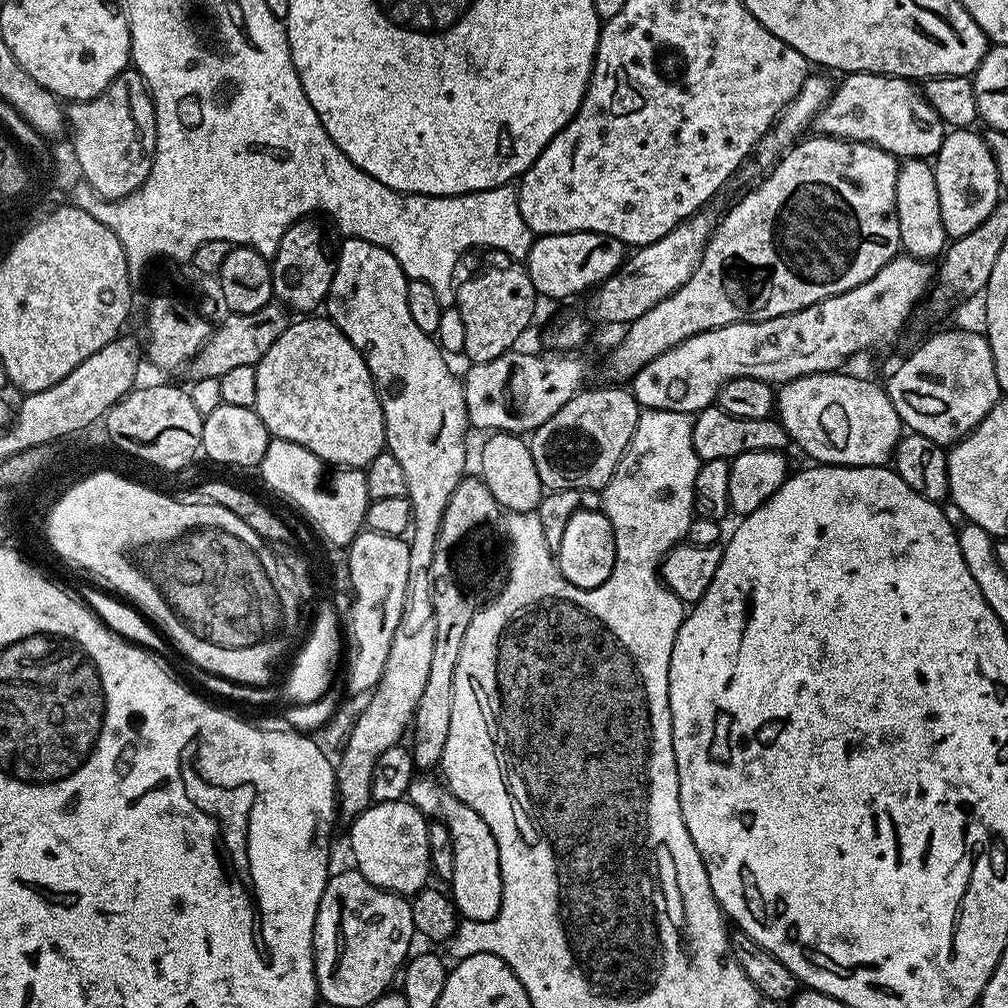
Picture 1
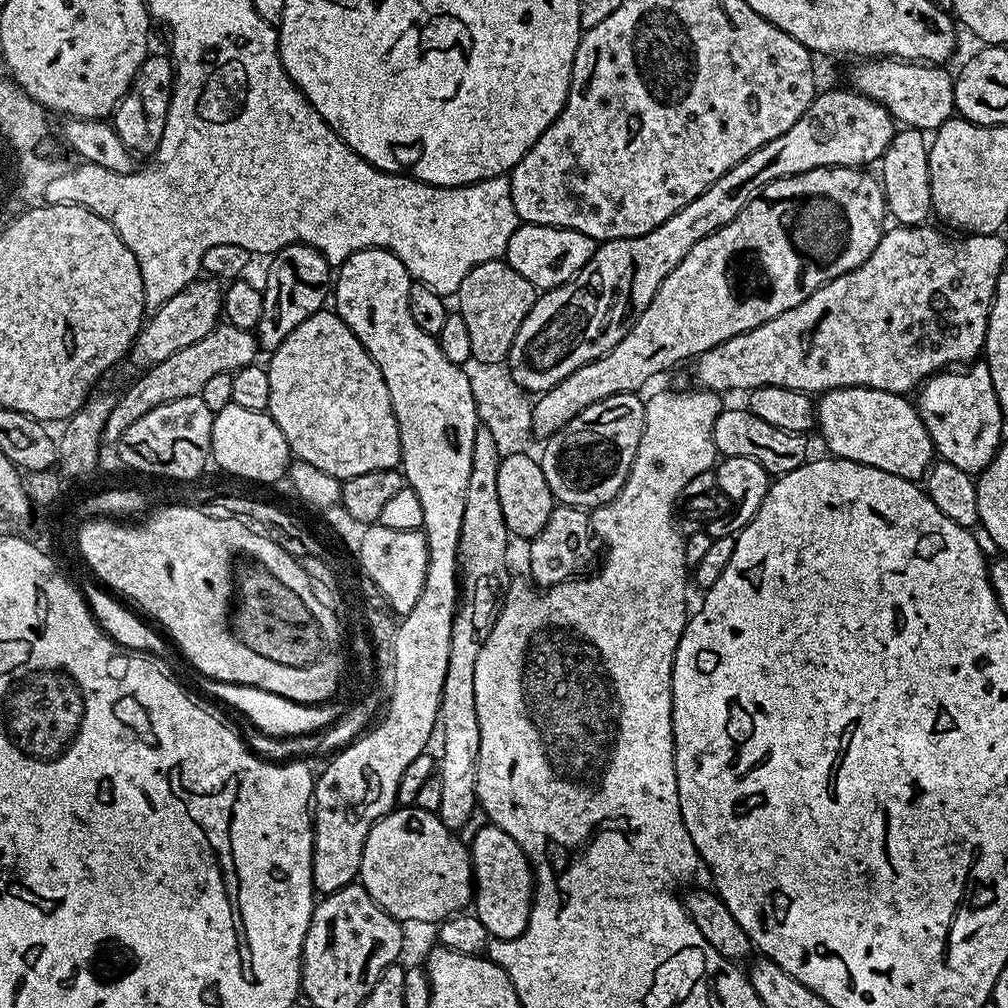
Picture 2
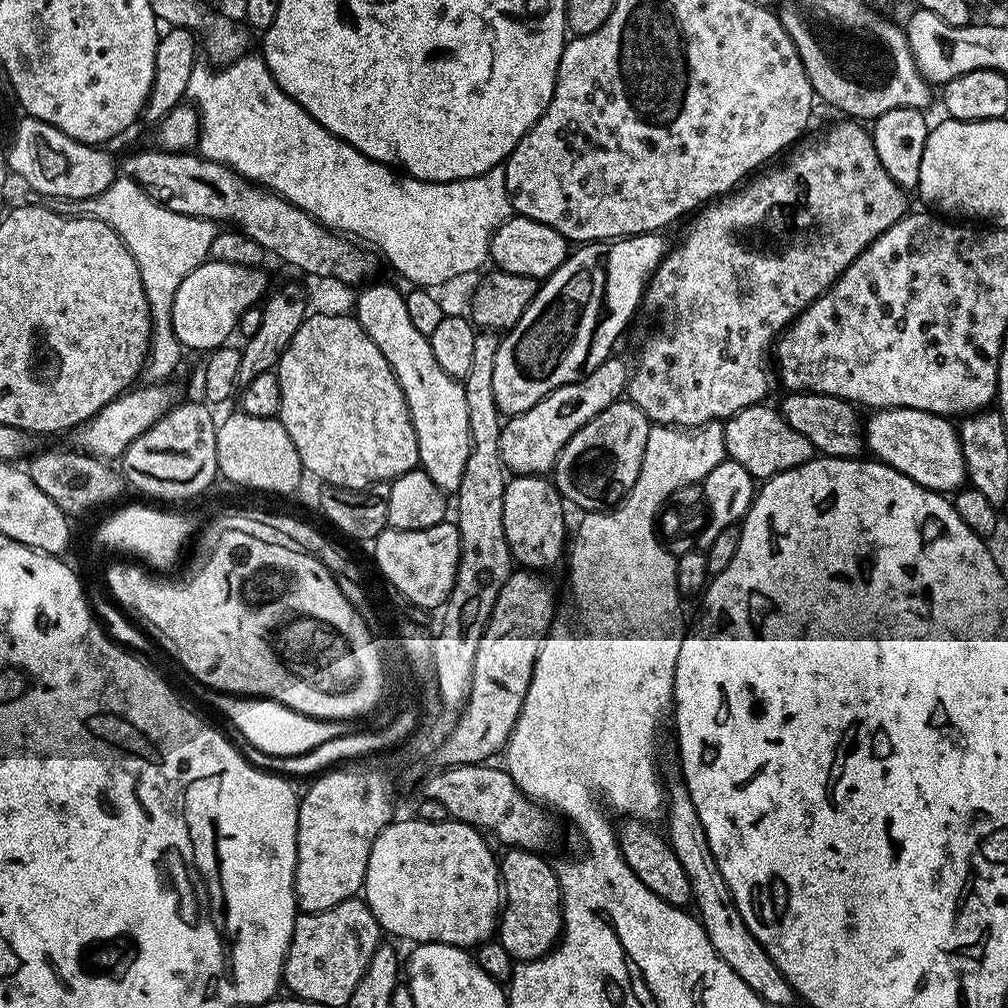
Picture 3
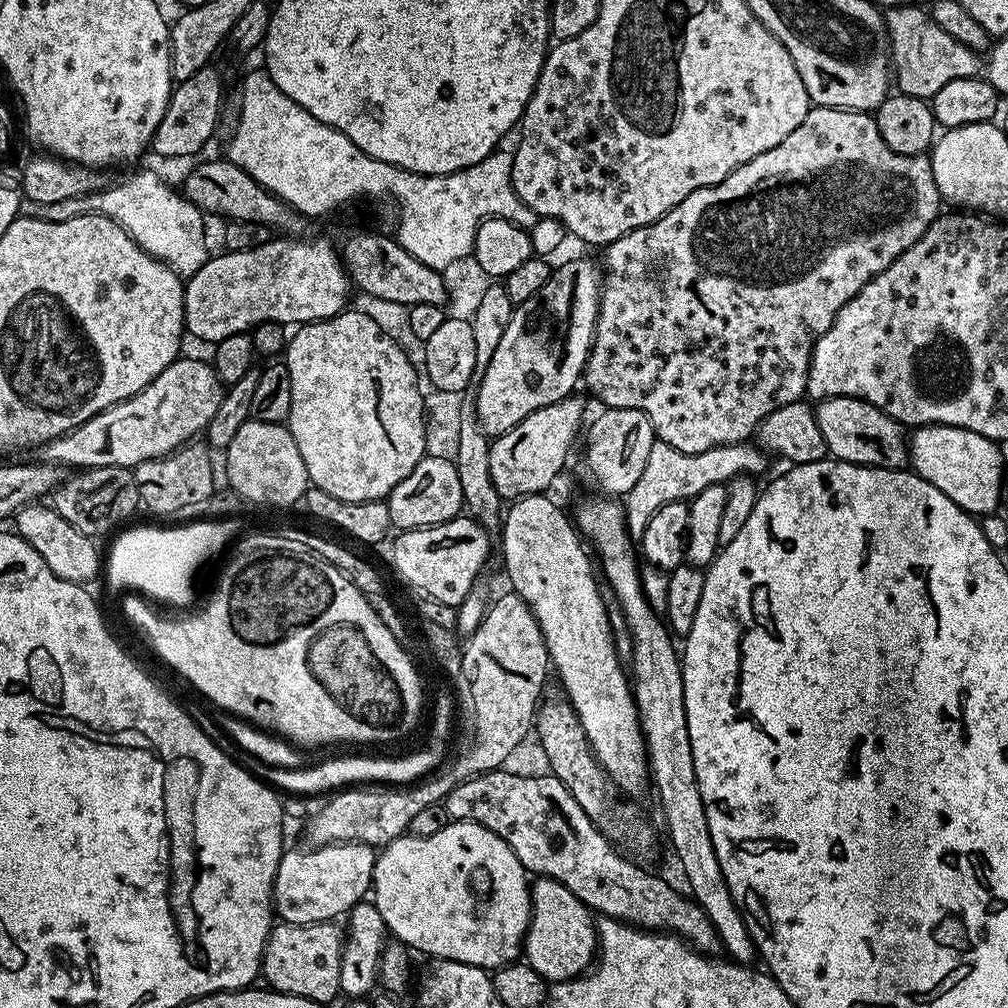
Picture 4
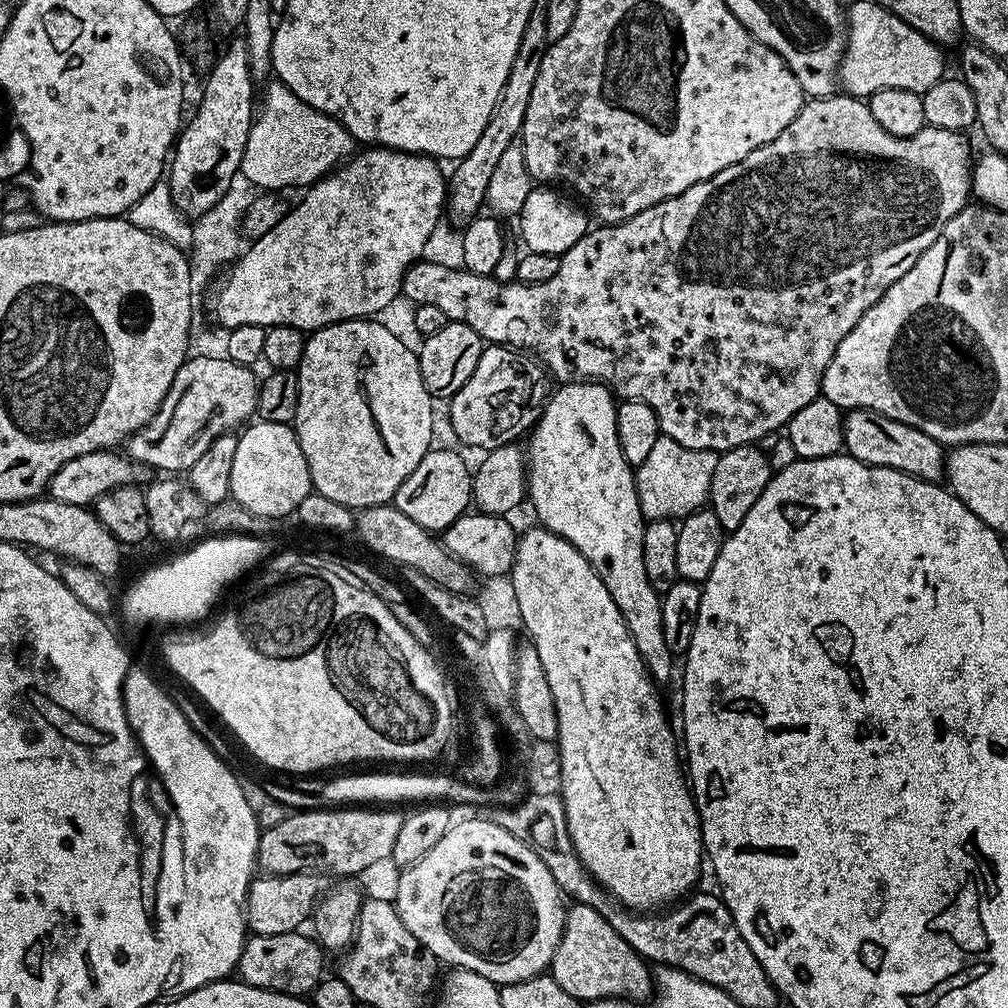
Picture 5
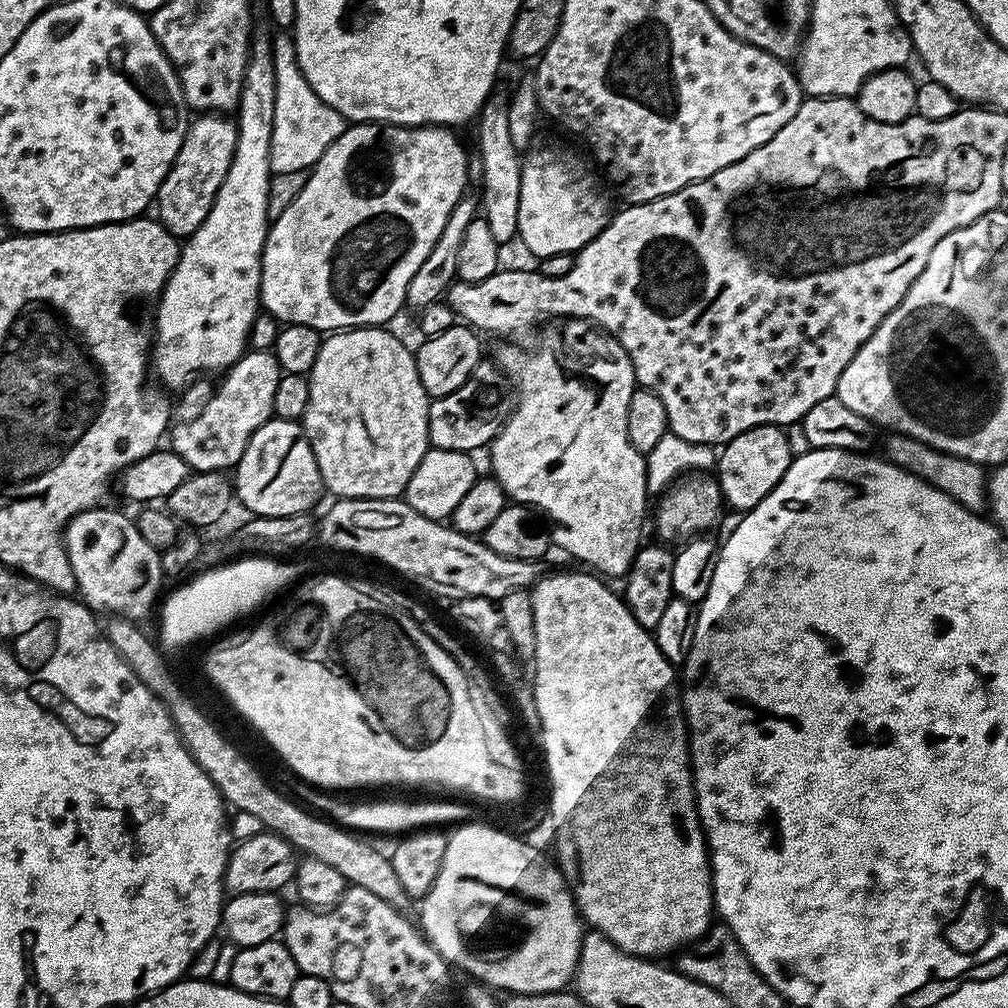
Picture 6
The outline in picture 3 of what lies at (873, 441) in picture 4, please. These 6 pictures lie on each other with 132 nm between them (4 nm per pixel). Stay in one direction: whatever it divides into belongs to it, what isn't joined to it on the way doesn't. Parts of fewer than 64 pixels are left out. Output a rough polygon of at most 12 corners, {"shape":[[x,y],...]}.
{"shape":[[789,391],[780,415],[817,453],[865,451],[862,416],[849,401]]}

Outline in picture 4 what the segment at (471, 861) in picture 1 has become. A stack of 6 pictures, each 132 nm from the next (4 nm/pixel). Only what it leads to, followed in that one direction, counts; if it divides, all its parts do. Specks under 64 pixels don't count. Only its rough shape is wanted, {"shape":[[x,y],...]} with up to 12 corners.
{"shape":[[531,881],[523,959],[545,982],[598,955],[593,913],[562,882]]}

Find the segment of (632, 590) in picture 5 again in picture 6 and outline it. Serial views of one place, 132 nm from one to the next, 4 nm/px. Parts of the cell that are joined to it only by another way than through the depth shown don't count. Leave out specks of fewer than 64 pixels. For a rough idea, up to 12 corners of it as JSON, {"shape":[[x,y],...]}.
{"shape":[[587,320],[504,342],[509,501],[601,577],[649,511],[630,354]]}

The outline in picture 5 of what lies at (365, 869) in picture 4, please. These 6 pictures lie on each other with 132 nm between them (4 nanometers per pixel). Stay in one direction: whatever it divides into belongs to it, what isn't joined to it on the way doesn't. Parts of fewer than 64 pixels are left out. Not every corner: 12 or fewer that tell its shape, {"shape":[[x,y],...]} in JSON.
{"shape":[[315,871],[257,875],[244,903],[247,931],[307,925],[325,891]]}

